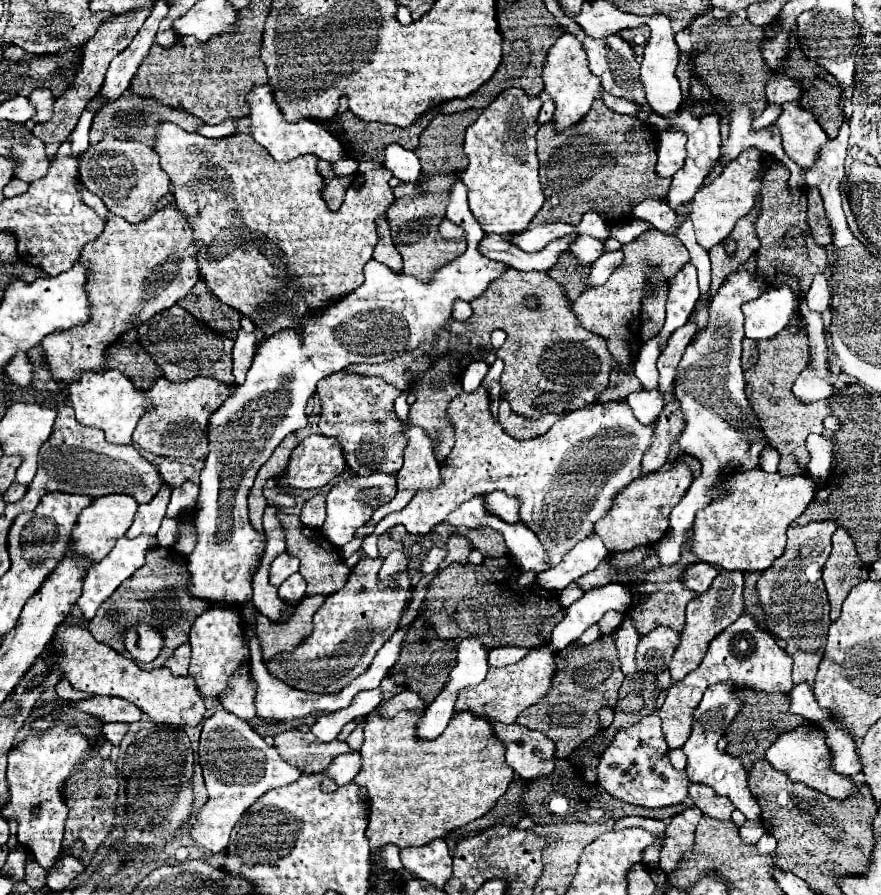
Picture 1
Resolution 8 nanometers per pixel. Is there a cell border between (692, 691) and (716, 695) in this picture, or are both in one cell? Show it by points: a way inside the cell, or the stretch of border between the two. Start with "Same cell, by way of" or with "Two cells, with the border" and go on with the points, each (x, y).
Two cells, with the border (682, 748), (689, 741), (694, 724), (694, 711), (700, 704), (703, 694), (708, 687), (730, 680), (741, 684), (743, 688)

